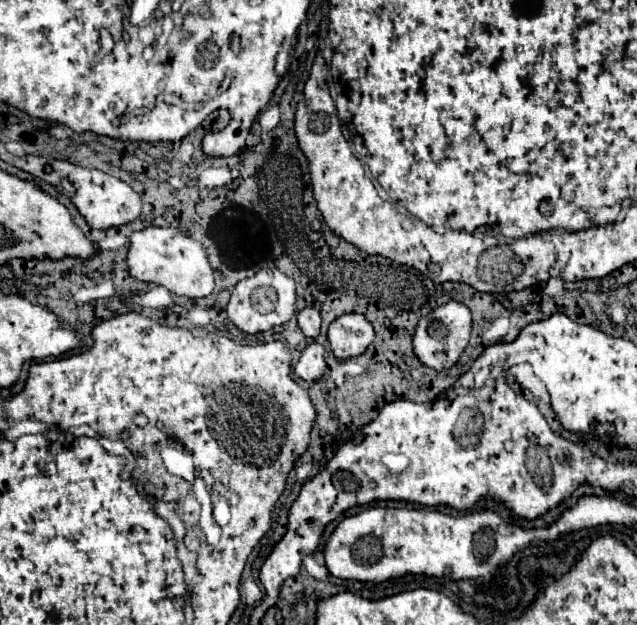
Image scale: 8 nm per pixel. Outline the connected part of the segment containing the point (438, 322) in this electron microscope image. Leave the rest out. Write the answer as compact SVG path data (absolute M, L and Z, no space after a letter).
M448 302L444 306L438 306L436 310L432 310L432 314L420 318L420 322L418 322L414 338L412 338L414 354L428 368L434 368L434 370L450 368L458 362L460 354L468 346L470 328L472 328L472 316L470 316L470 310L464 304Z

